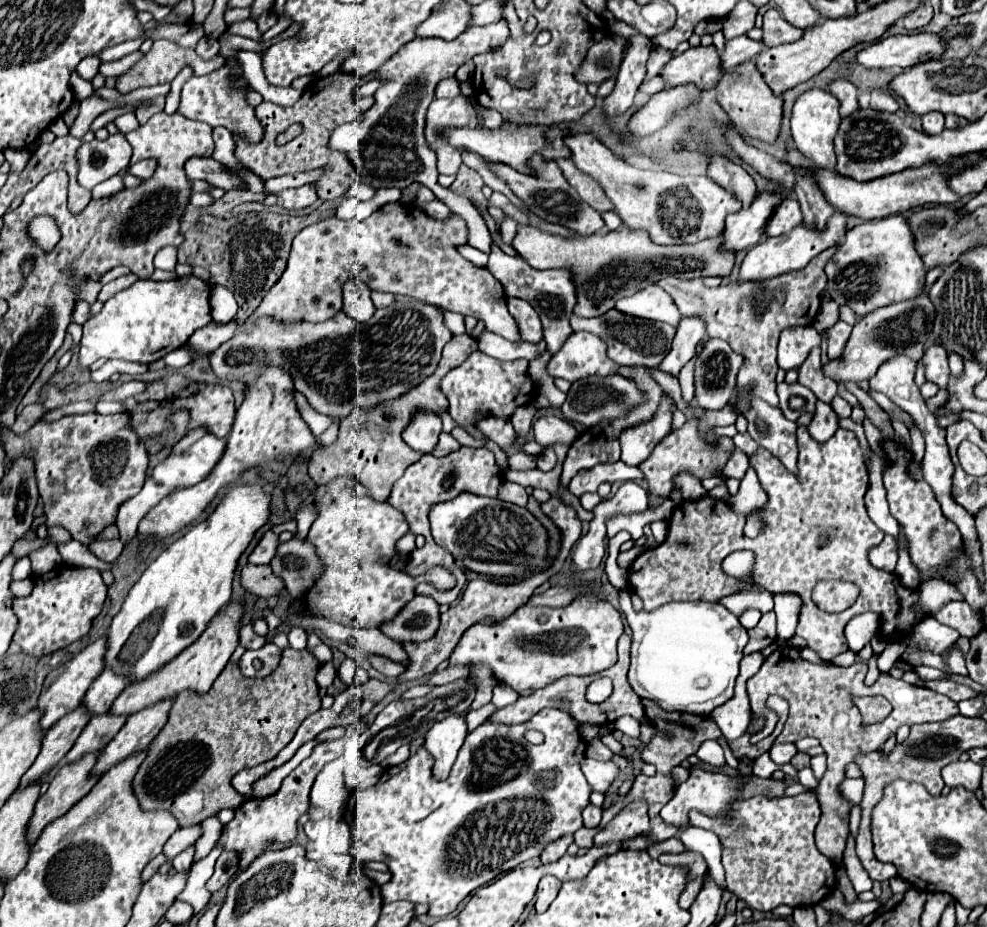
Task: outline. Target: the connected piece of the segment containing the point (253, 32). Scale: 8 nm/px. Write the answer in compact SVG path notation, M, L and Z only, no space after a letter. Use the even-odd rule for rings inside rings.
M247 19L247 21L243 21L243 23L231 25L231 27L229 27L229 33L233 33L233 35L243 35L243 37L249 37L249 39L261 43L261 33L259 33L259 29L257 29L257 25L255 25L253 19Z

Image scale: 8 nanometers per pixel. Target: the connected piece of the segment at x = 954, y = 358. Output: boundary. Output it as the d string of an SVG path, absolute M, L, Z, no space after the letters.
M949 352L948 363L952 375L954 375L955 377L959 377L959 375L962 375L964 367L964 359L960 355L954 352Z

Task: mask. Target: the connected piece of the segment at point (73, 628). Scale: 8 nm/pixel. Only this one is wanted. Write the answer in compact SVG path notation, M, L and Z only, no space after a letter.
M59 565L51 573L35 579L35 587L29 597L15 599L13 609L19 617L19 627L13 635L13 641L27 655L51 655L53 651L79 641L91 629L93 619L101 613L105 595L107 585L97 569L69 569Z

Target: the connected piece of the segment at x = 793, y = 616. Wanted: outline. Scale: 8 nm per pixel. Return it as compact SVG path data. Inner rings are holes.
M793 593L775 595L775 613L777 613L777 643L785 647L795 633L797 619L799 619L801 599ZM785 597L785 599L783 599Z

